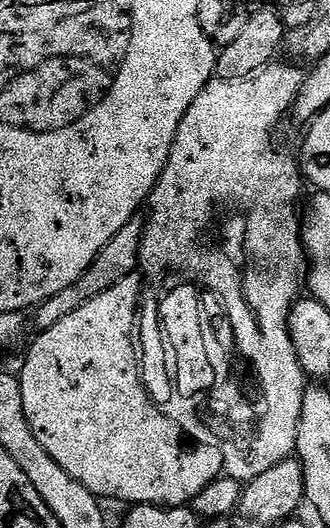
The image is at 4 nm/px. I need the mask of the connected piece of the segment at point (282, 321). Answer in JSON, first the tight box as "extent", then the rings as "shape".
{"extent":[140,63,306,484],"shape":[[[273,63],[254,73],[245,80],[224,81],[219,78],[212,79],[194,98],[190,110],[186,110],[186,118],[182,118],[182,126],[178,126],[178,134],[174,138],[172,153],[168,159],[168,165],[164,167],[164,172],[160,175],[160,181],[156,183],[156,188],[146,201],[146,223],[144,226],[144,239],[140,242],[140,268],[143,275],[149,276],[152,280],[157,280],[160,284],[165,284],[165,289],[171,290],[181,288],[183,284],[195,284],[203,286],[205,289],[213,288],[218,295],[224,299],[224,308],[228,320],[231,321],[233,334],[235,336],[235,351],[241,352],[246,359],[252,363],[251,375],[264,381],[266,398],[268,398],[268,408],[272,416],[272,430],[268,430],[268,436],[254,436],[248,440],[248,450],[236,450],[236,464],[224,464],[225,477],[247,484],[258,478],[259,474],[264,474],[270,467],[277,465],[282,460],[289,459],[293,455],[297,444],[297,432],[300,425],[300,411],[302,410],[304,390],[306,387],[306,377],[302,366],[298,362],[298,354],[292,345],[292,336],[288,333],[288,319],[292,316],[292,309],[295,308],[297,301],[301,299],[302,293],[306,288],[306,253],[302,239],[302,220],[295,216],[296,203],[300,200],[300,184],[302,185],[302,171],[297,157],[288,152],[276,152],[272,145],[272,135],[276,132],[276,127],[292,111],[292,103],[296,100],[296,95],[304,85],[305,73],[300,73],[291,63]]]}

